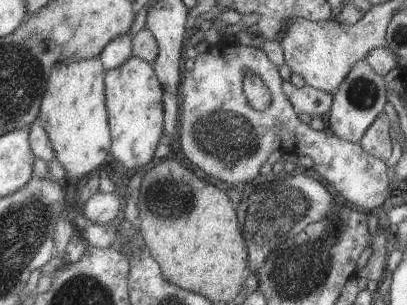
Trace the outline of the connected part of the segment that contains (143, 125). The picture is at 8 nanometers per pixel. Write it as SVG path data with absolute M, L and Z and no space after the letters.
M132 56L105 72L105 104L111 131L111 154L128 169L145 169L155 162L154 151L164 140L163 87L154 65Z

